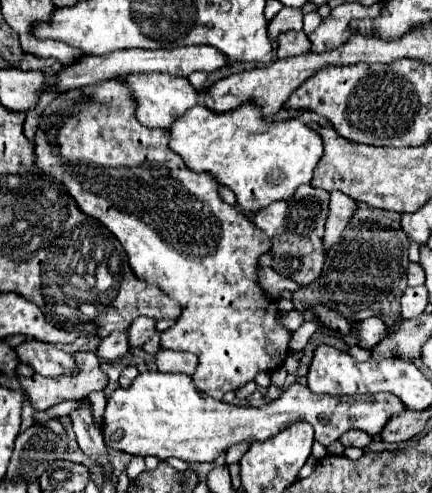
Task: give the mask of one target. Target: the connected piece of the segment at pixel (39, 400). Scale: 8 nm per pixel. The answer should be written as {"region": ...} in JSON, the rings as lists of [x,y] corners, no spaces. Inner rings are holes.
{"region":[[[75,352],[73,358],[75,358],[75,364],[77,364],[75,372],[61,374],[59,378],[45,378],[45,376],[39,376],[39,374],[33,374],[29,378],[19,378],[25,394],[29,396],[31,406],[35,410],[47,410],[53,404],[59,404],[63,400],[83,400],[91,392],[101,392],[101,390],[107,388],[109,376],[99,368],[99,360],[93,352]]]}

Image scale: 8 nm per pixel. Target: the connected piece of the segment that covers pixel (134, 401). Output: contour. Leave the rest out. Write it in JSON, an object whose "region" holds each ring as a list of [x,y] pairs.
{"region":[[[145,372],[139,374],[129,388],[117,388],[107,398],[103,438],[113,450],[141,456],[157,456],[165,460],[175,456],[187,464],[213,462],[219,454],[245,440],[265,442],[295,422],[309,422],[315,428],[315,440],[323,446],[339,440],[349,430],[363,430],[379,436],[387,422],[409,410],[395,394],[355,394],[355,396],[329,396],[313,394],[307,386],[295,382],[277,400],[261,408],[237,406],[215,400],[201,392],[187,374]]]}

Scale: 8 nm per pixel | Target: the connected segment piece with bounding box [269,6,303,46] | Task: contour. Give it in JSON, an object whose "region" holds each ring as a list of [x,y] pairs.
{"region":[[[281,8],[281,12],[269,22],[269,36],[277,46],[279,34],[289,30],[301,30],[303,28],[303,14],[299,8]]]}

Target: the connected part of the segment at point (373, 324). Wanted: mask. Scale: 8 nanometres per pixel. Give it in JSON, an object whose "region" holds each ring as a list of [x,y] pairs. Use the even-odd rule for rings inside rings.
{"region":[[[377,316],[363,320],[363,322],[359,324],[359,338],[361,338],[359,346],[363,346],[363,348],[373,348],[379,340],[385,338],[385,328],[387,328],[387,326],[385,326],[383,320],[377,318]]]}

